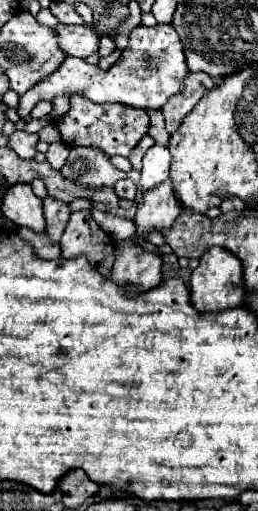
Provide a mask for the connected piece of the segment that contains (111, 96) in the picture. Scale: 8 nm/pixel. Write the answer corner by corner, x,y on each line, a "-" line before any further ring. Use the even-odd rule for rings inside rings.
138,25
130,33
128,47
122,51
122,57
108,69
102,71
98,65
90,65
78,57
66,57
60,69
34,85
34,89
20,95
18,113
24,119
32,107
46,99
52,101
56,97
82,95
94,103
122,103
136,109
162,109
162,105
182,91
182,81
190,69
186,67
182,43
172,25
156,25
144,27

